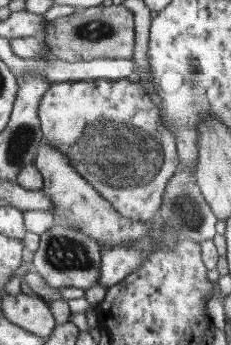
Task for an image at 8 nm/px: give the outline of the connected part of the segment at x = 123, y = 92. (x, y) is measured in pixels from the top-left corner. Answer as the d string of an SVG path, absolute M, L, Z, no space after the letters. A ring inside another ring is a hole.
M95 78L91 81L63 82L51 85L49 91L45 94L40 104L42 131L44 132L44 140L50 142L55 148L58 148L63 154L69 157L70 163L84 176L116 209L123 215L133 220L150 221L159 218L158 212L164 203L164 194L168 187L169 181L173 175L181 168L180 156L176 136L164 124L162 120L161 109L157 102L145 91L145 85L129 82L128 79L119 79L109 81L106 78Z

